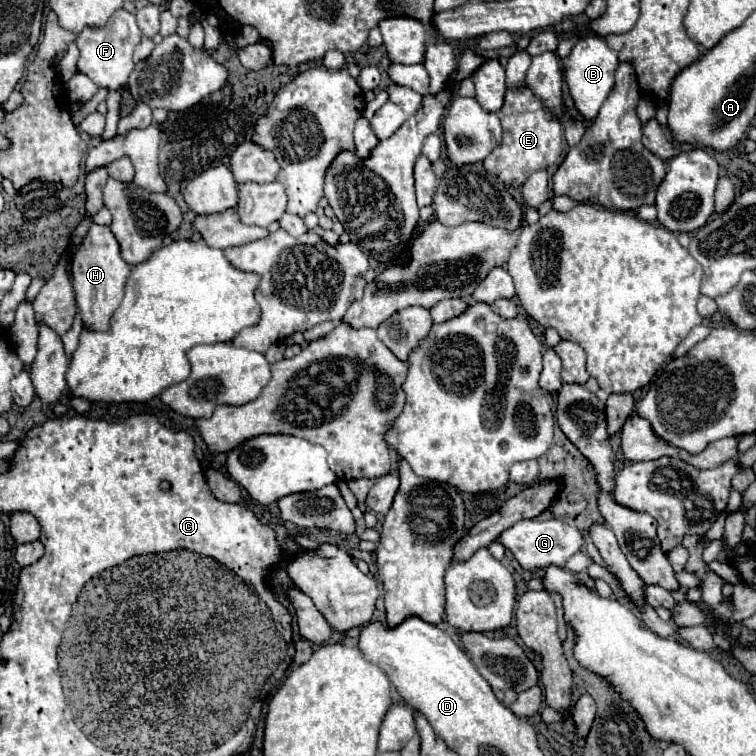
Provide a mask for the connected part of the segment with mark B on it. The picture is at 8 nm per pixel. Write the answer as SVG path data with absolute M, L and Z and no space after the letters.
M588 35L582 37L570 51L570 55L564 59L564 71L566 71L566 83L570 89L570 95L576 103L576 109L580 111L580 115L588 121L592 121L600 109L600 105L604 103L604 99L608 97L608 93L614 87L614 71L618 67L618 53L614 49L610 49L602 37L598 35Z

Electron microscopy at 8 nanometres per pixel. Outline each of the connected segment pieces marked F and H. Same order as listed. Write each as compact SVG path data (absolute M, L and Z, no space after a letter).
M118 9L104 27L86 27L76 37L76 45L80 49L78 71L88 75L98 87L106 87L110 91L122 89L128 83L128 75L134 69L134 49L142 39L142 31L136 25L136 17L126 9Z
M92 225L84 243L76 249L72 259L72 281L78 301L78 311L82 315L84 327L94 331L108 331L110 319L124 297L124 285L130 275L130 265L120 255L120 245L110 231L110 227Z

